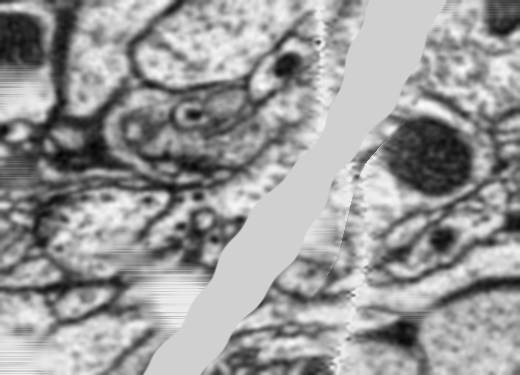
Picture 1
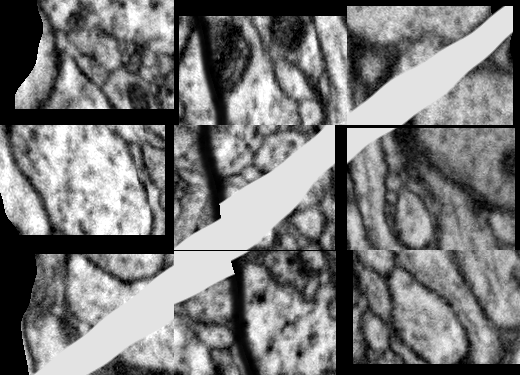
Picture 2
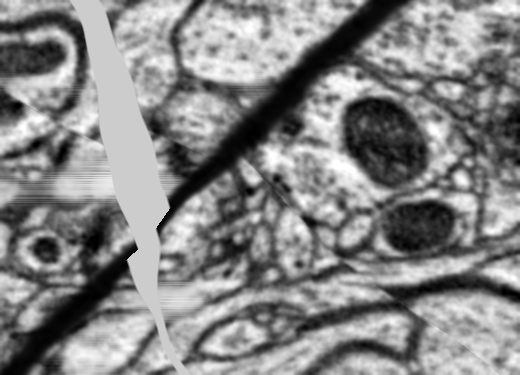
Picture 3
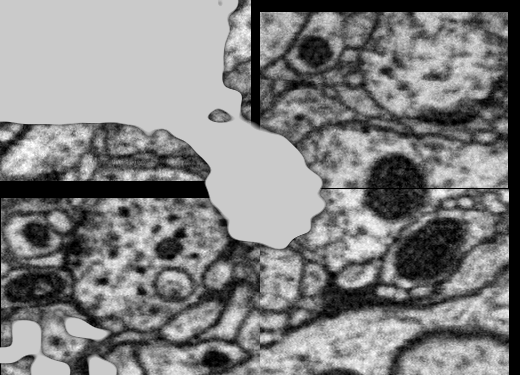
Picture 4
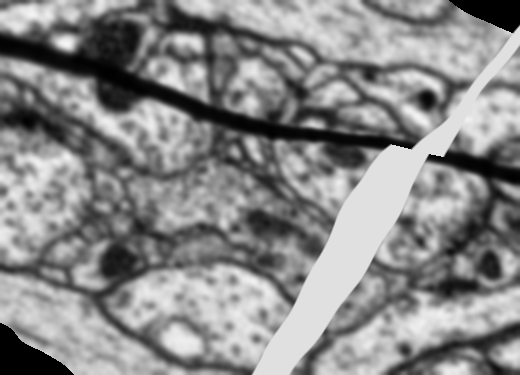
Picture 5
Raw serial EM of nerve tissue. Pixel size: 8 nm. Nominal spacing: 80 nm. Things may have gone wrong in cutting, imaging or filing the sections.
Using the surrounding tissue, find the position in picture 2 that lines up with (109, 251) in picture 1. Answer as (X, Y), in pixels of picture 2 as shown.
(303, 320)

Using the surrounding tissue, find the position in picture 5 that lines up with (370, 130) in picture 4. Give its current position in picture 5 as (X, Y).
(118, 157)

